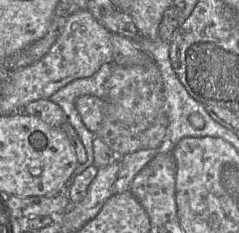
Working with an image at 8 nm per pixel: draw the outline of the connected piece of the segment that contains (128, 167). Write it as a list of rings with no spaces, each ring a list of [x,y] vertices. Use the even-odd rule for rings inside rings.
[[[143,149],[119,157],[119,172],[112,186],[113,194],[129,190],[135,176],[157,155],[159,149]]]

